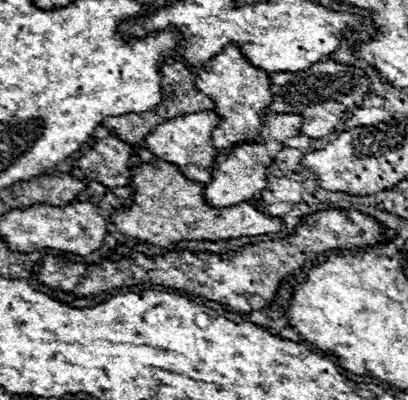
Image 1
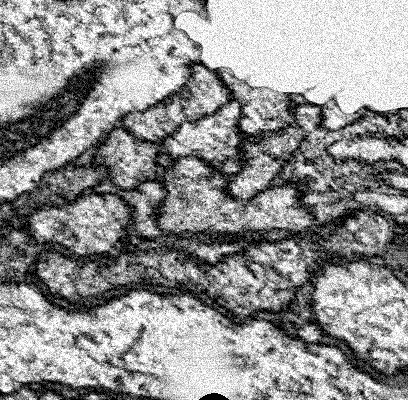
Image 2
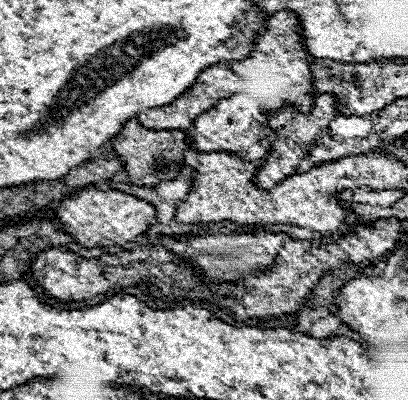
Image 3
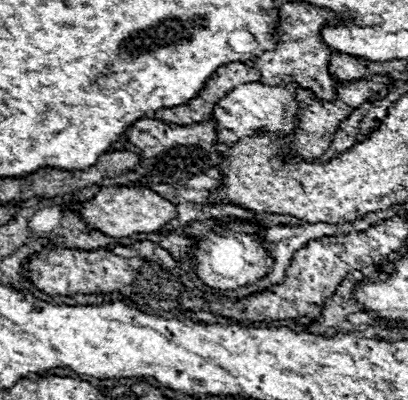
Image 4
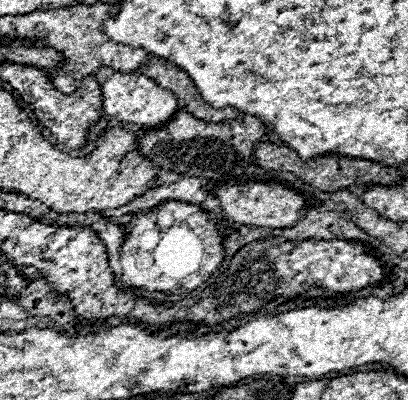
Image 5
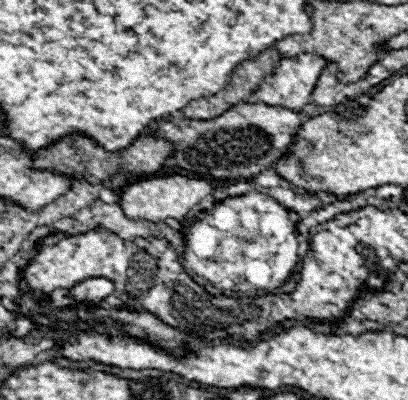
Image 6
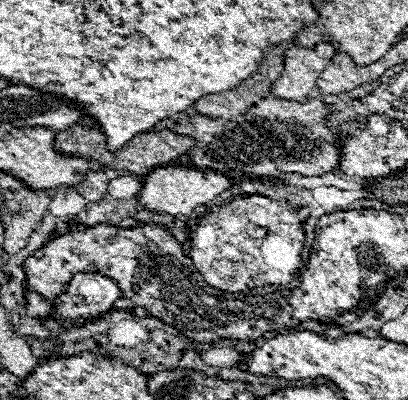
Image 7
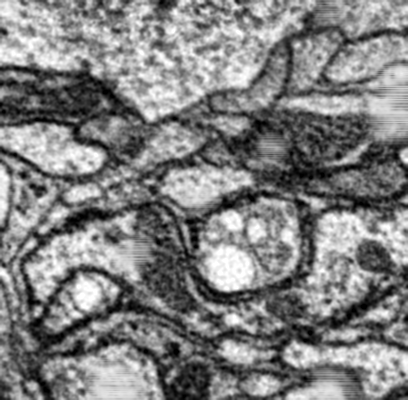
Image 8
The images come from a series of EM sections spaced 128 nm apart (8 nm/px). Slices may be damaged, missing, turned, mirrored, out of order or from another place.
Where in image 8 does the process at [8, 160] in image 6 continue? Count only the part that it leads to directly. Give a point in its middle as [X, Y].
[52, 148]

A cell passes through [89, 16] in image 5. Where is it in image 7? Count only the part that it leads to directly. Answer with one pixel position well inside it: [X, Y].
[364, 25]

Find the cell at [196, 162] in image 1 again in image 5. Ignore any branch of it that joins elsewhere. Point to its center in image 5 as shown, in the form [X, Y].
[131, 99]

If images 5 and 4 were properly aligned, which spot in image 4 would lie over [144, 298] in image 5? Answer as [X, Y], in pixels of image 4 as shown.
[263, 298]

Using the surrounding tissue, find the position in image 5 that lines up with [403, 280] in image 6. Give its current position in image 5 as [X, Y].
[4, 280]

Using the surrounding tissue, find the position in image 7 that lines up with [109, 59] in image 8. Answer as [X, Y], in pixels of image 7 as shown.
[109, 59]

